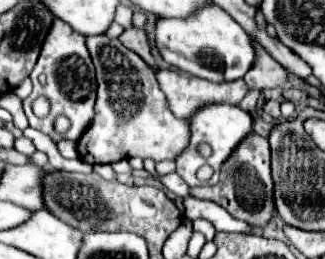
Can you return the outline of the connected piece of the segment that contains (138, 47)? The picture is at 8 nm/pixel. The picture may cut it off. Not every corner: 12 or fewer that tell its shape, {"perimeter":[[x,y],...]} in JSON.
{"perimeter":[[125,29],[119,41],[157,69],[143,29]]}

